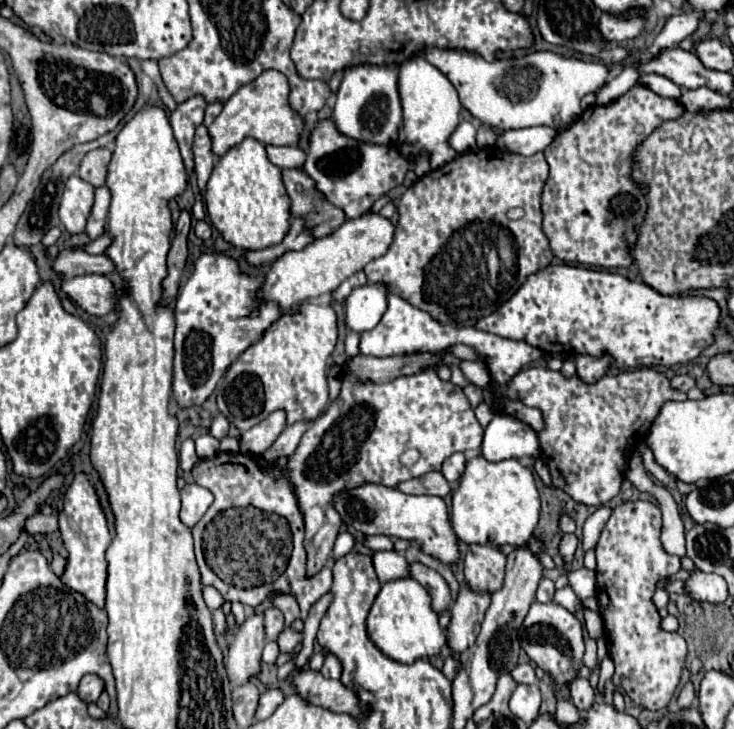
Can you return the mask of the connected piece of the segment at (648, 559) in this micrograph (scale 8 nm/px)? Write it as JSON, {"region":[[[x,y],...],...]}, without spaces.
{"region":[[[624,502],[614,508],[596,544],[596,598],[604,610],[604,632],[608,634],[608,654],[616,664],[614,684],[648,710],[664,708],[680,682],[686,642],[676,632],[660,630],[660,616],[652,604],[656,582],[680,570],[680,558],[664,552],[660,544],[662,514],[652,502]]]}

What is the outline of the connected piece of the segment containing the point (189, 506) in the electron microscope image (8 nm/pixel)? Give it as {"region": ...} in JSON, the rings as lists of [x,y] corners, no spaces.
{"region":[[[186,484],[182,488],[182,510],[180,510],[180,520],[192,528],[208,510],[212,504],[212,492],[204,490],[198,484]]]}

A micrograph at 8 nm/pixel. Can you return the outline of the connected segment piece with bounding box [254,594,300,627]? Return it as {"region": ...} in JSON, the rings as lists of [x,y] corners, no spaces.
{"region":[[[272,594],[272,598],[266,598],[260,606],[254,608],[256,614],[262,614],[268,606],[276,606],[278,610],[284,612],[285,625],[290,627],[290,624],[298,618],[300,614],[300,608],[298,608],[298,602],[296,598],[292,598],[290,594]]]}

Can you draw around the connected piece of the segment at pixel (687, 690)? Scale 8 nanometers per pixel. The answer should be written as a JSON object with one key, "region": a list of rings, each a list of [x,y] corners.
{"region":[[[688,682],[688,684],[682,688],[680,696],[678,696],[678,706],[680,706],[680,708],[690,708],[690,706],[694,704],[694,698],[696,698],[694,688],[692,688],[692,684]]]}

